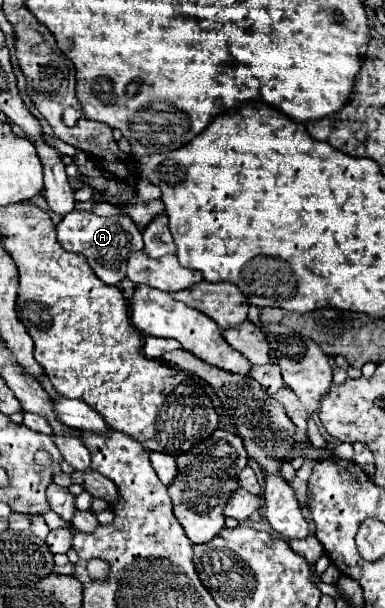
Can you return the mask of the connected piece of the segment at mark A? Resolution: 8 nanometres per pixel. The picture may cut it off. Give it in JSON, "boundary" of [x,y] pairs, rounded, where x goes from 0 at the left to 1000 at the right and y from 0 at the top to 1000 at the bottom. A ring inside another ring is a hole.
{"boundary":[[[187,347],[145,370],[145,380],[156,403],[171,413],[218,419],[249,456],[275,469],[306,469],[327,456],[327,433],[338,419],[374,406],[358,373],[327,354],[255,357],[239,347]]]}

